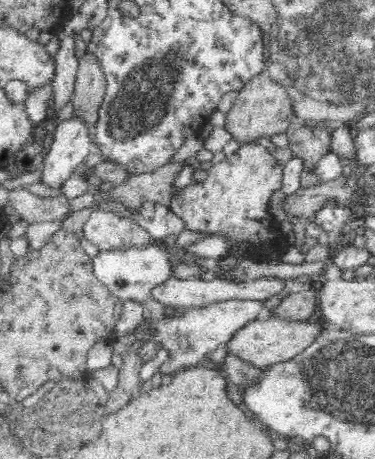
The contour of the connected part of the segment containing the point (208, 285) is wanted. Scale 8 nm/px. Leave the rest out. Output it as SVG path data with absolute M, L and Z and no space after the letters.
M270 276L254 279L253 281L238 282L232 279L218 277L214 280L200 279L176 279L160 284L152 290L151 297L166 306L173 308L204 308L208 304L227 301L230 299L264 299L268 300L272 295L284 293L285 280Z

